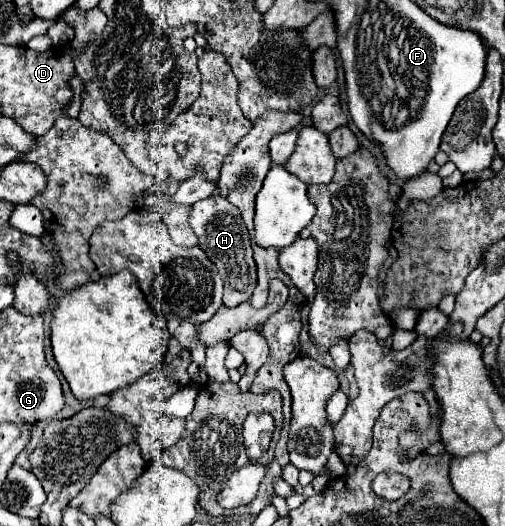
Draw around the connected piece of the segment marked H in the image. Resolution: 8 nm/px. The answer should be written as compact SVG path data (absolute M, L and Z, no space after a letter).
M212 195L210 199L202 199L192 205L190 225L200 239L198 245L204 249L204 253L210 257L210 261L218 267L218 273L222 273L224 305L236 307L244 301L250 301L250 297L256 289L256 263L252 257L248 229L240 217L238 207L234 207L222 195Z

